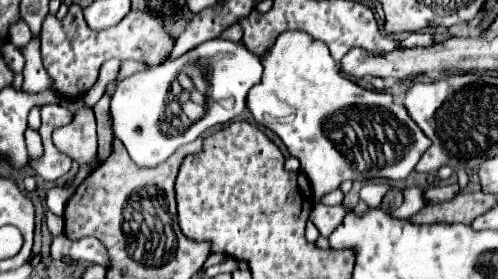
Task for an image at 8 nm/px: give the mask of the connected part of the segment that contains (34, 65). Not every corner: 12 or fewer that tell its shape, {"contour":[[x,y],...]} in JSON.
{"contour":[[36,38],[22,50],[24,90],[52,90]]}

